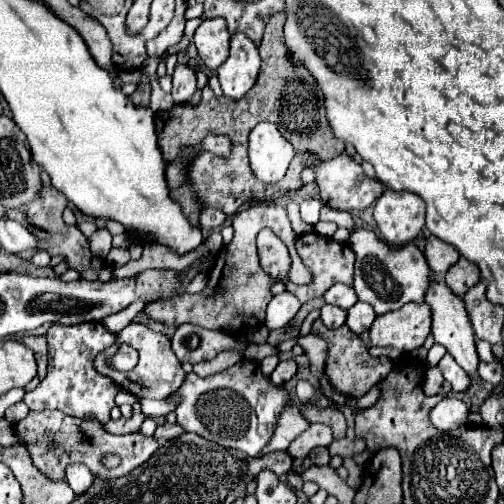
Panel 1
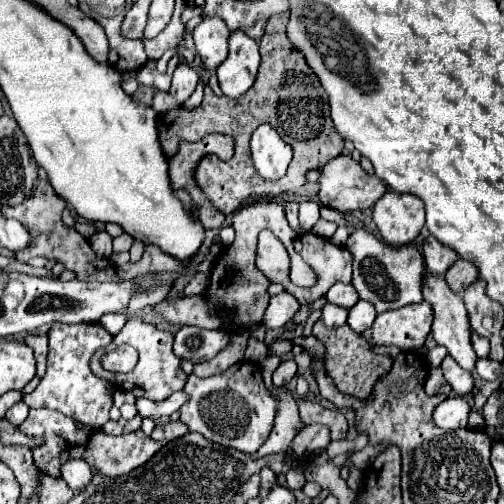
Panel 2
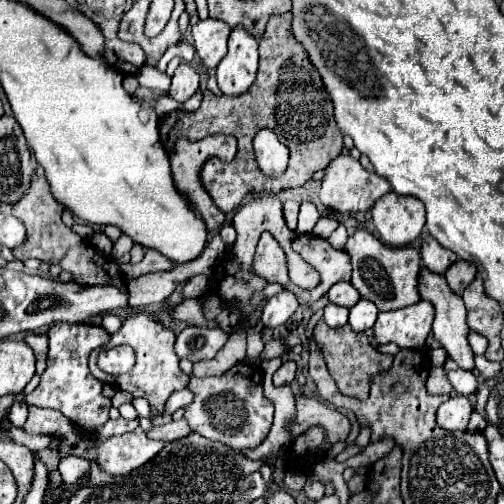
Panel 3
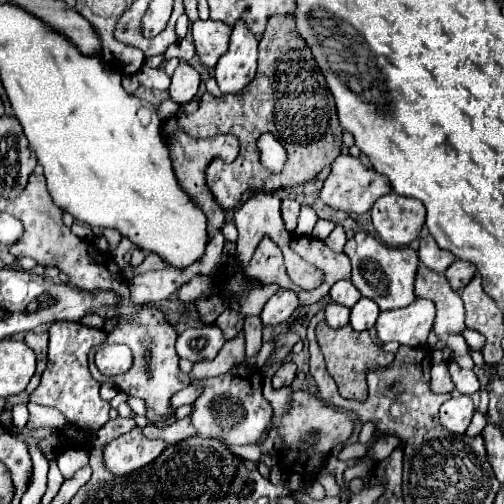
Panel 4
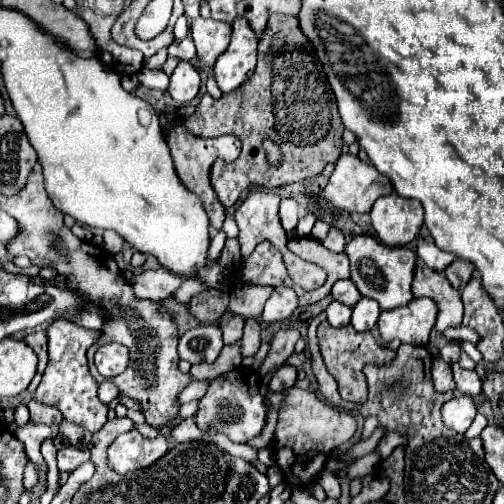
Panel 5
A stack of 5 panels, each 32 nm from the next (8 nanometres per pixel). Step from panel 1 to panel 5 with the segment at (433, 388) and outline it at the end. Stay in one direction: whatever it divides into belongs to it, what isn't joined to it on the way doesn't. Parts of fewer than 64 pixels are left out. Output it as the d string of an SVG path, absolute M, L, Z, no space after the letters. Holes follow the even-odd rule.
M434 360L432 380L434 380L434 388L438 392L448 392L448 390L454 390L456 388L454 376L452 376L452 368L444 360Z

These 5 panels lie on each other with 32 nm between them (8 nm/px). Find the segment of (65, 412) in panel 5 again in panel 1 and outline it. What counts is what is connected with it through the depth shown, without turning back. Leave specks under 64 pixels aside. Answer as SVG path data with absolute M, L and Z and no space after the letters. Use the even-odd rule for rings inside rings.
M88 322L88 324L74 324L74 326L62 326L52 324L48 334L48 374L46 378L36 386L36 390L26 392L24 402L30 410L60 410L68 416L76 416L82 420L94 418L100 424L106 424L110 420L110 410L114 408L114 396L120 390L110 378L100 376L92 360L98 352L106 350L114 344L116 336L110 334L100 322Z

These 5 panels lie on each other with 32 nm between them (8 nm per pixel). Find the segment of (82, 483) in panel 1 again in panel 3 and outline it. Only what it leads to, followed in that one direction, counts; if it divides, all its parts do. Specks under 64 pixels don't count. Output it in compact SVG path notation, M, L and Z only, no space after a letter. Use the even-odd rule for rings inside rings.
M74 454L64 456L64 460L60 460L60 464L58 464L58 470L60 470L64 482L68 482L68 484L80 480L80 476L82 476L88 468L90 468L90 462L88 462L86 458L74 456Z

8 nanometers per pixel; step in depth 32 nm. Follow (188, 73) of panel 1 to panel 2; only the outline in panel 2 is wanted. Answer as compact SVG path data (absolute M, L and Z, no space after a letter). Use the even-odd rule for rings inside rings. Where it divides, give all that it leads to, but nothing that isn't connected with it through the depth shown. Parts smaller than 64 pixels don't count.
M180 64L172 76L172 86L170 86L170 94L176 102L186 102L192 92L196 90L198 84L198 72L194 68L190 68L188 64Z

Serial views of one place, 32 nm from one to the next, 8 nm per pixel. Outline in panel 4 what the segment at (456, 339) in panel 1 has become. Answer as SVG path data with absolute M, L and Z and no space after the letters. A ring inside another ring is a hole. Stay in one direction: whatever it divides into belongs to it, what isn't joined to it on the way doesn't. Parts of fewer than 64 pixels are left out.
M424 264L418 266L414 292L418 298L428 298L436 304L436 322L434 332L436 336L446 342L454 350L454 360L460 364L460 368L474 368L474 362L466 350L466 340L458 334L464 330L464 304L456 290L450 288L444 274L432 272L430 268L424 268Z

